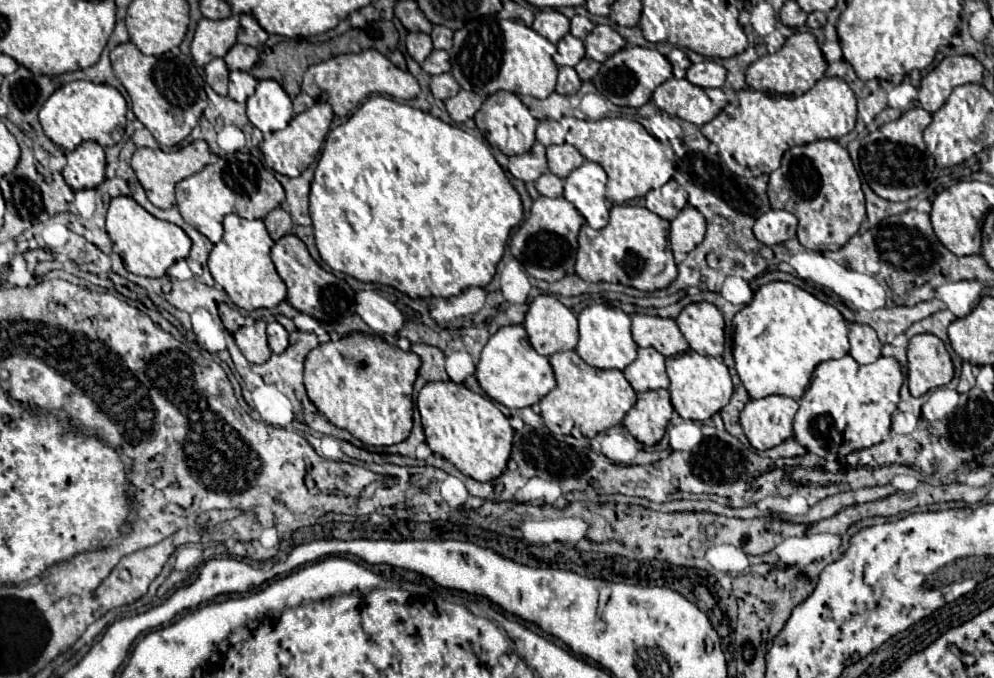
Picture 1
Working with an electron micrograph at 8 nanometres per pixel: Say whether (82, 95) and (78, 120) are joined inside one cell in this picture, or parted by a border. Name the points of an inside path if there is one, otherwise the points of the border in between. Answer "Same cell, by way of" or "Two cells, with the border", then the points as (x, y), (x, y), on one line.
Same cell, by way of (70, 118)

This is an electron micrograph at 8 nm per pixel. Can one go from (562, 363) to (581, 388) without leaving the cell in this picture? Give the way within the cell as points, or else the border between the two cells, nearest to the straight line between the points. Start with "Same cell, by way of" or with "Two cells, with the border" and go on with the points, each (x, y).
Same cell, by way of (570, 378)

